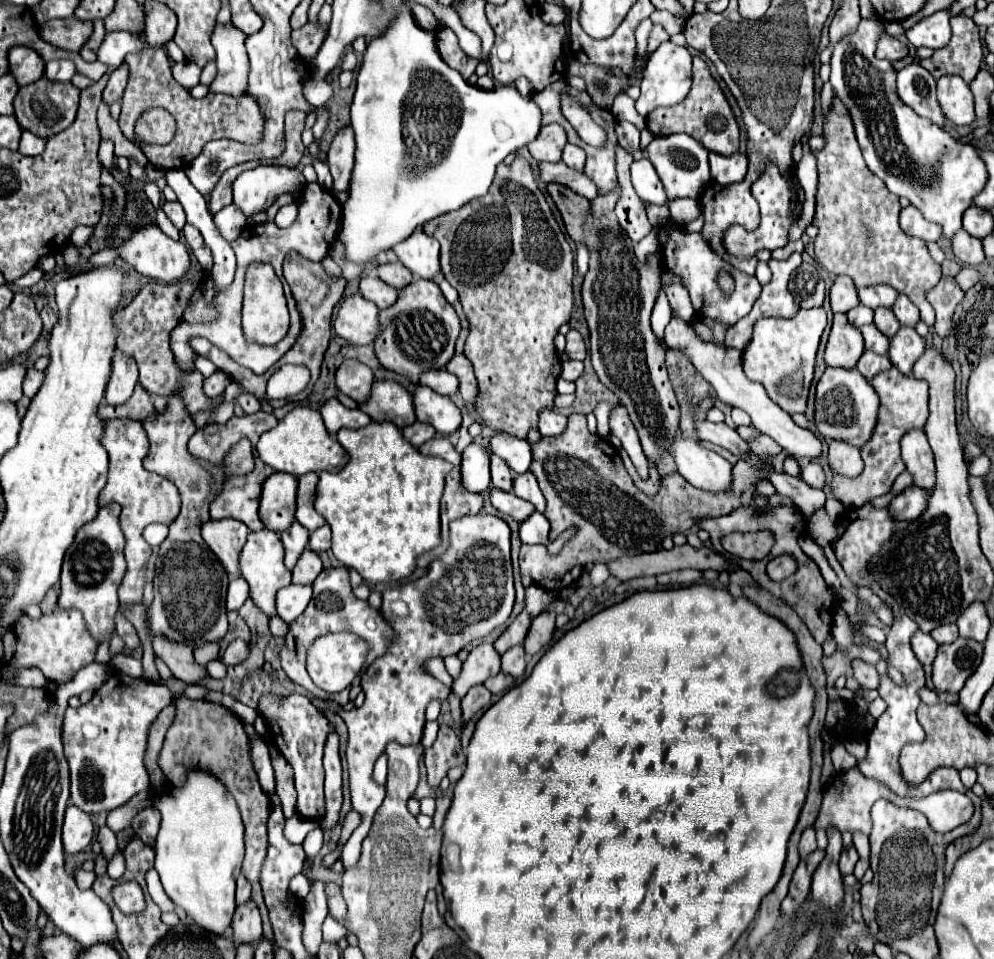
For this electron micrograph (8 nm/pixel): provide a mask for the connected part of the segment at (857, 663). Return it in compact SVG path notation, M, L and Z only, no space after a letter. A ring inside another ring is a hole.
M852 660L852 672L856 682L862 688L876 688L878 686L878 672L872 664L866 664L864 660Z

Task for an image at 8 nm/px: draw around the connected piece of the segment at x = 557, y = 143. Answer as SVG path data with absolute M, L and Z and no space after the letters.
M548 124L542 126L540 136L528 144L528 150L538 162L560 162L564 146L566 146L564 128L560 124Z

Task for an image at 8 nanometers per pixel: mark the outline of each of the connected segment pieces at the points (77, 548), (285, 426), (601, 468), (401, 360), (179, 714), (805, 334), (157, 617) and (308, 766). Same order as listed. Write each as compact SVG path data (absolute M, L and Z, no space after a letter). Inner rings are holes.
M108 504L98 510L98 516L84 524L74 544L68 548L68 554L64 558L62 566L62 592L58 598L58 606L68 610L76 608L84 614L86 628L96 642L106 642L114 634L114 616L118 612L118 586L126 572L126 560L124 560L124 534L118 524L120 518L120 506Z
M296 406L290 410L276 428L264 432L258 442L258 456L262 462L272 466L278 472L288 472L294 476L302 476L308 472L338 472L342 466L348 464L348 454L340 446L338 440L332 440L330 434L326 432L326 426L322 422L322 416L318 410L306 408L306 406Z
M570 414L568 430L560 436L542 438L532 446L532 456L534 460L530 472L540 482L542 494L548 502L544 516L552 524L550 540L556 540L556 536L566 528L578 526L578 534L558 556L550 556L546 546L520 548L522 576L530 576L534 584L550 592L558 592L578 582L588 562L608 564L624 556L632 558L656 552L666 536L688 532L704 518L718 518L748 504L756 492L756 484L764 480L768 476L768 468L772 468L772 462L768 460L762 460L760 466L752 466L744 460L736 462L730 494L708 494L704 490L696 490L680 474L672 474L662 480L660 492L650 498L632 484L616 448L598 434L590 434L584 414Z
M414 280L400 290L394 306L380 312L382 334L374 342L374 352L386 370L418 382L422 372L444 368L454 356L454 342L460 332L460 320L454 308L442 296L442 290L432 280Z
M182 694L174 700L174 704L176 704L176 718L170 730L166 732L166 740L158 756L158 766L168 778L168 782L174 786L182 786L186 772L192 768L212 772L228 786L230 794L238 802L246 828L244 836L246 856L242 864L242 874L248 878L248 882L258 882L260 866L266 858L266 846L268 846L266 822L270 816L270 798L260 788L258 774L252 766L250 742L242 728L242 722L224 706L216 706L214 702L208 700L190 700Z
M824 308L800 310L796 314L796 318L788 318L788 320L784 320L784 318L760 318L754 326L754 336L744 350L744 372L750 380L760 382L766 388L768 396L774 402L780 402L780 408L786 410L788 414L806 410L804 390L810 388L810 380L814 374L816 350L818 350L820 336L822 336L824 328L826 328ZM796 372L802 374L802 392L800 392L800 382L796 382L796 378L792 378L792 382L788 382L788 390L792 390L792 394L800 394L800 396L792 396L788 392L782 392L780 386L782 386L784 378L790 378Z
M172 394L164 412L154 412L144 418L144 430L150 438L150 452L144 458L144 468L160 474L176 484L182 510L170 526L168 538L158 548L156 576L154 576L154 602L150 608L152 634L164 634L176 642L188 642L182 632L206 632L204 642L218 642L228 632L226 620L226 588L228 574L216 554L200 536L200 526L208 520L208 506L220 494L228 476L240 476L254 470L254 454L248 438L242 438L226 454L224 464L216 466L194 458L186 444L194 434L194 422L178 394Z
M268 692L258 702L258 712L270 720L270 730L274 734L274 742L278 750L286 756L290 766L294 768L294 780L298 790L298 812L304 818L320 820L324 816L324 768L322 768L322 752L328 734L334 730L334 724L326 718L326 714L316 708L306 696L290 694L280 696Z

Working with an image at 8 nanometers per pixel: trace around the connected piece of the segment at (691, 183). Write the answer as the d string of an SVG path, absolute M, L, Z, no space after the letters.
M670 134L670 136L656 136L644 154L652 166L656 168L668 202L678 200L678 198L700 198L704 188L711 184L710 168L708 168L708 150L700 146L692 136L688 134Z

